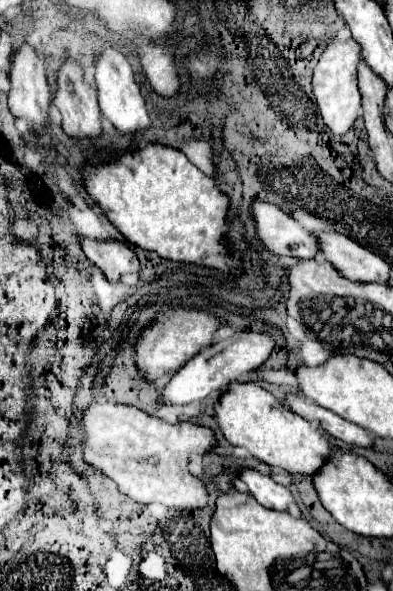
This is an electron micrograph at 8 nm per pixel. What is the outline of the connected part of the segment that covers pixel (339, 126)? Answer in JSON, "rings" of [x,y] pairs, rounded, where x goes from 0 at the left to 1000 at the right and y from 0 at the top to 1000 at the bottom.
{"rings":[[[896,66],[885,69],[845,69],[830,86],[819,90],[799,130],[794,130],[794,154],[809,174],[809,188],[835,212],[835,218],[855,228],[875,228],[896,208],[911,198],[916,188],[916,157],[911,157],[911,137],[906,137],[906,110],[921,103],[921,90],[911,73]]]}

